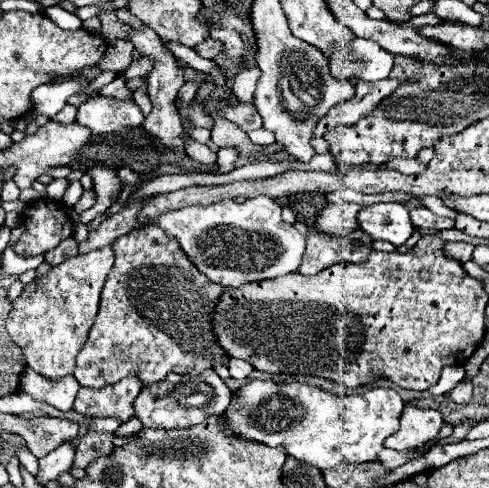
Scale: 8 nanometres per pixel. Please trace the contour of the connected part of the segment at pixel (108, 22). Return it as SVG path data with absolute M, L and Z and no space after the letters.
M101 12L101 14L99 14L99 20L103 22L103 34L101 34L101 36L103 36L107 42L117 40L119 36L125 38L127 34L131 34L131 28L129 28L127 24L119 22L119 20L115 18L115 12Z

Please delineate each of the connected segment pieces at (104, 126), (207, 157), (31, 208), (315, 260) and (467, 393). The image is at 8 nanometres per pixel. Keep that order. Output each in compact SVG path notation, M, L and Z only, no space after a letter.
M91 96L77 108L77 124L89 128L95 138L107 138L127 128L141 128L143 112L131 100Z
M183 134L183 142L185 142L185 152L191 160L195 160L199 164L217 164L217 154L213 150L209 150L209 146L189 140L187 134Z
M39 200L28 203L21 214L25 232L17 242L19 256L39 256L73 236L75 224L63 202Z
M313 230L307 234L307 250L297 272L311 276L327 266L333 266L333 262L363 262L371 250L371 238L367 238L361 230L343 238L327 238Z
M465 378L463 382L459 382L459 386L455 386L451 392L449 392L449 400L453 400L455 404L465 404L469 402L473 396L473 384L469 378Z

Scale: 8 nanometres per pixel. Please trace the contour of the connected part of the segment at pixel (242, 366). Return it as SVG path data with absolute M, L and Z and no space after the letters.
M231 358L229 372L231 372L231 378L245 380L245 378L249 378L249 374L253 372L253 366L251 366L249 362L245 362L245 360L235 360L235 358Z

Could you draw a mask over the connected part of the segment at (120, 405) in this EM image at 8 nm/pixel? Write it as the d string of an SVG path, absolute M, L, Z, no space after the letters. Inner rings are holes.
M125 378L103 390L79 388L73 410L93 418L117 418L125 422L133 416L133 402L139 392L139 382L135 382L135 378Z

